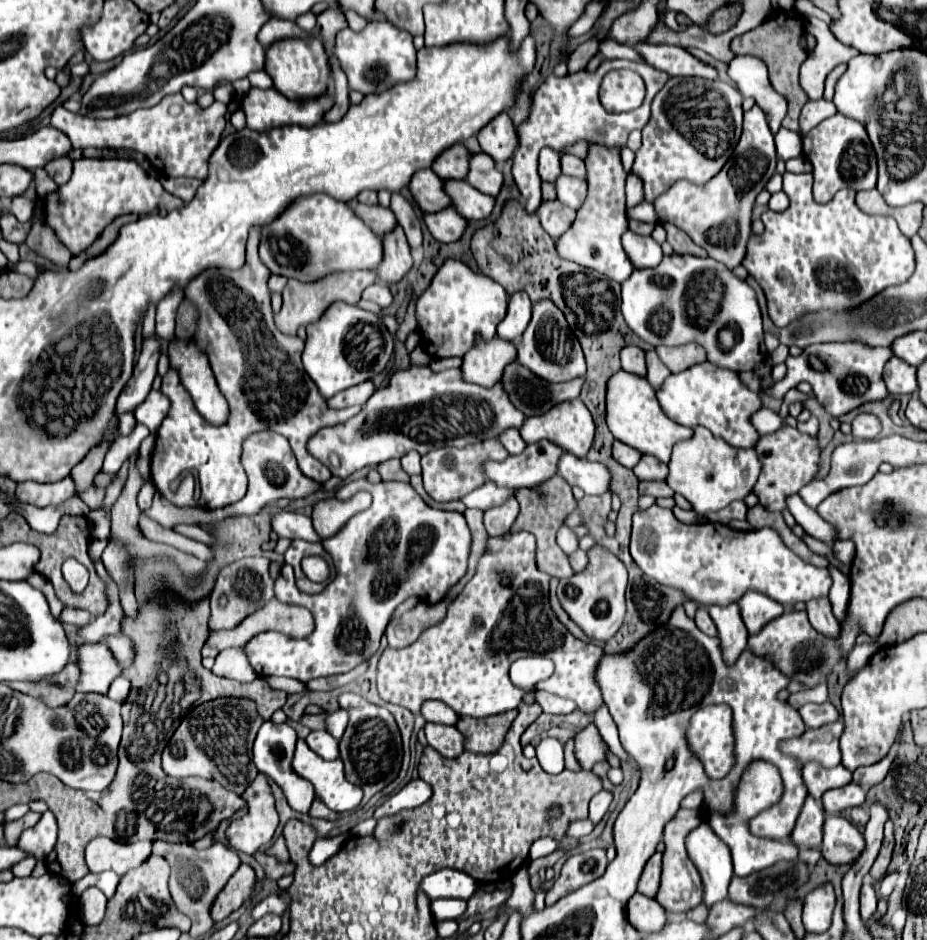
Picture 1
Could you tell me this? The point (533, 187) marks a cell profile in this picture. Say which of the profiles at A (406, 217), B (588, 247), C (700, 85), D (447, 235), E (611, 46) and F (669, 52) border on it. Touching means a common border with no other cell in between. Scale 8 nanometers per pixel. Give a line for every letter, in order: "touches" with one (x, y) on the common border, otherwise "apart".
A: apart
B: touches (606, 144)
C: touches (652, 100)
D: apart
E: touches (624, 58)
F: touches (657, 68)

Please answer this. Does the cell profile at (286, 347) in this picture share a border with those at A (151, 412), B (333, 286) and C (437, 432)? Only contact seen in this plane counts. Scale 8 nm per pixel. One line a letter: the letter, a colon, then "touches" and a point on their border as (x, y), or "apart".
A: touches (168, 410)
B: touches (281, 329)
C: touches (322, 428)

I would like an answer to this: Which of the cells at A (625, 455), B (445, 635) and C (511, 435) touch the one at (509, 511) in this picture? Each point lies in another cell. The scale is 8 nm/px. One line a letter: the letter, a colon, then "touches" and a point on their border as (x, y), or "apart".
A: apart
B: touches (500, 535)
C: apart

